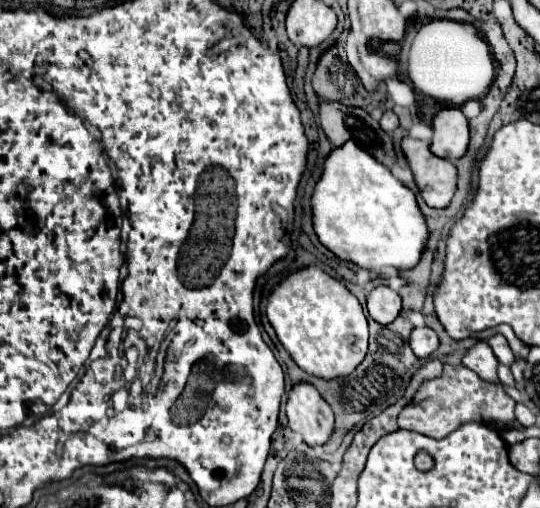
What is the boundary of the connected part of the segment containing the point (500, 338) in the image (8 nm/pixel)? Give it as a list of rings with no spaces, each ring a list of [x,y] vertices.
[[[500,333],[492,335],[488,339],[488,345],[492,347],[492,351],[494,351],[494,355],[496,355],[496,359],[500,363],[504,363],[504,365],[512,365],[514,363],[514,353],[512,353],[512,349],[510,349],[510,345],[508,345],[504,335],[500,335]]]

